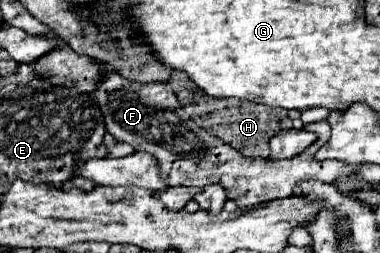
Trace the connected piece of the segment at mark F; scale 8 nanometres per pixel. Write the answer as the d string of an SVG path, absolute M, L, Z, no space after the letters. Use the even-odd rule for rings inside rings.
M107 64L105 78L99 82L95 92L95 102L99 104L107 132L117 140L135 146L139 152L147 152L159 160L161 178L169 186L207 186L221 184L229 200L235 200L239 208L257 206L277 198L287 198L295 184L301 180L321 180L337 182L337 176L349 170L349 164L337 160L317 162L315 153L331 135L330 125L326 120L305 125L305 129L315 133L318 139L305 152L289 160L263 160L263 158L245 158L239 150L231 148L217 136L203 132L193 120L181 116L181 104L175 100L175 94L167 82L157 82L157 94L153 92L155 84L141 84L119 76L109 70Z

